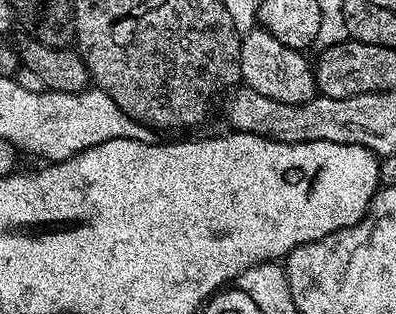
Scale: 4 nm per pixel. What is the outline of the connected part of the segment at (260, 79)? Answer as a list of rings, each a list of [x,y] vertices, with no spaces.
[[[256,29],[257,31],[244,32],[243,38],[241,40],[241,77],[244,83],[244,86],[255,89],[255,93],[263,93],[263,97],[271,97],[271,101],[283,101],[284,103],[306,103],[311,101],[317,94],[317,82],[313,76],[313,69],[310,63],[310,60],[305,60],[306,57],[302,52],[291,49],[287,45],[283,45],[283,41],[279,41],[272,35],[271,32],[264,29]]]

